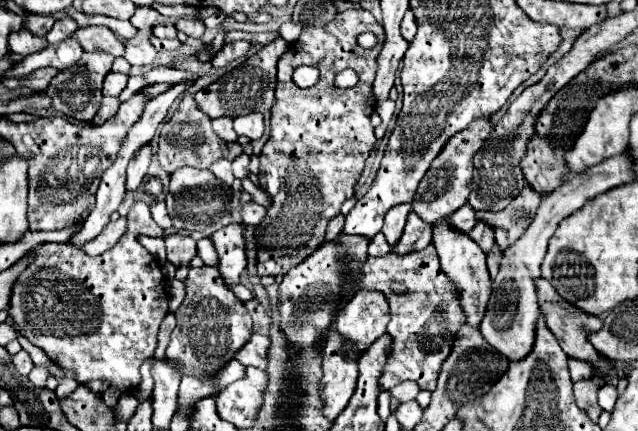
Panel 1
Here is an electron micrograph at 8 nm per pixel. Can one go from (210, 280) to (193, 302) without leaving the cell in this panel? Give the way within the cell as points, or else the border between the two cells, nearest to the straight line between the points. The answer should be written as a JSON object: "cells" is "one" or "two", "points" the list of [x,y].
{"cells":"one","points":[[204,290]]}

